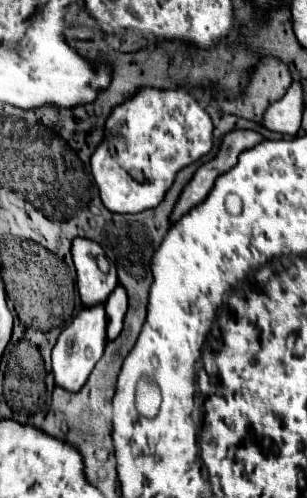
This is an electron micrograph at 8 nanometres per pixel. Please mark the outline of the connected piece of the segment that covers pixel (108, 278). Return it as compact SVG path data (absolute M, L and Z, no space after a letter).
M74 238L72 242L72 258L76 266L76 286L84 306L94 306L106 302L110 292L118 286L116 268L110 266L110 272L104 274L96 266L96 256L104 254L98 242L90 242L88 238Z

